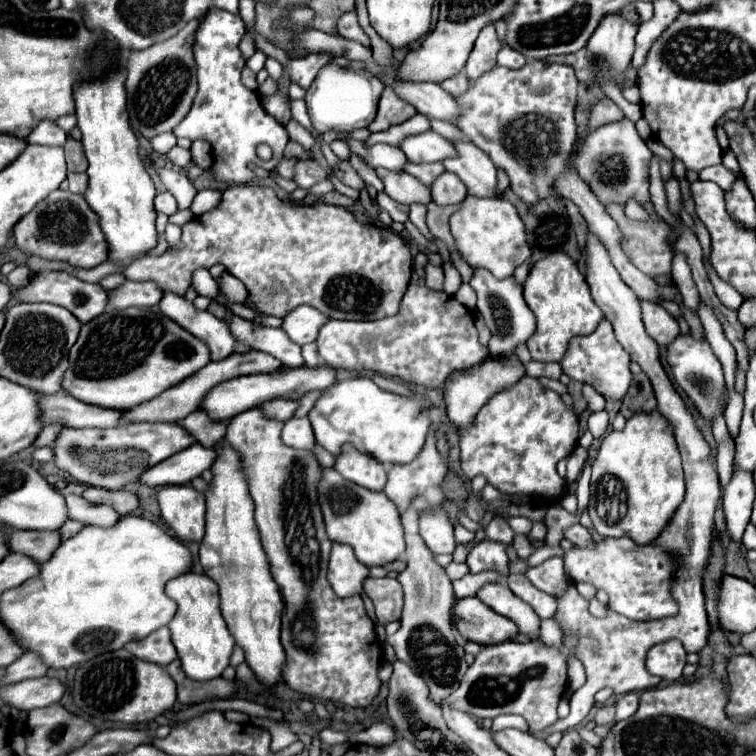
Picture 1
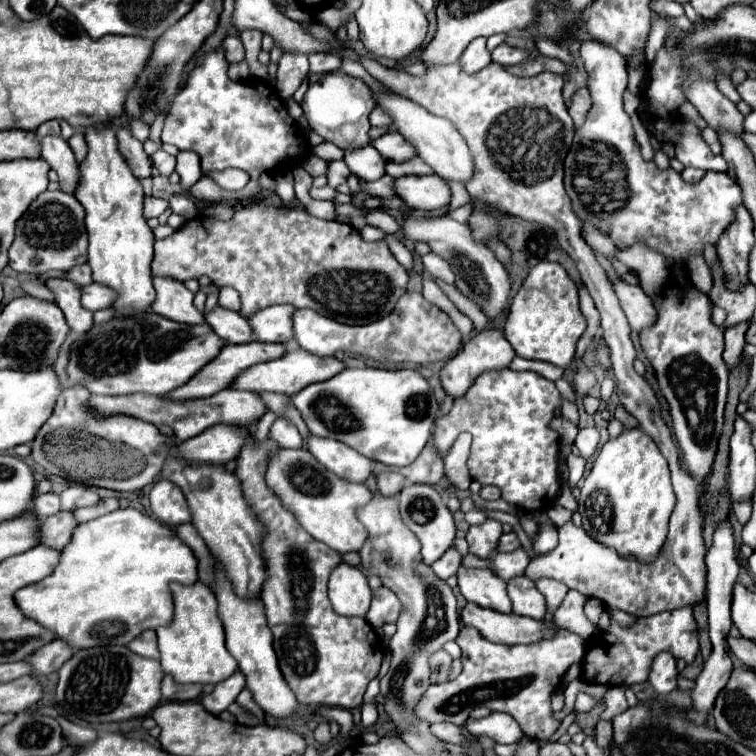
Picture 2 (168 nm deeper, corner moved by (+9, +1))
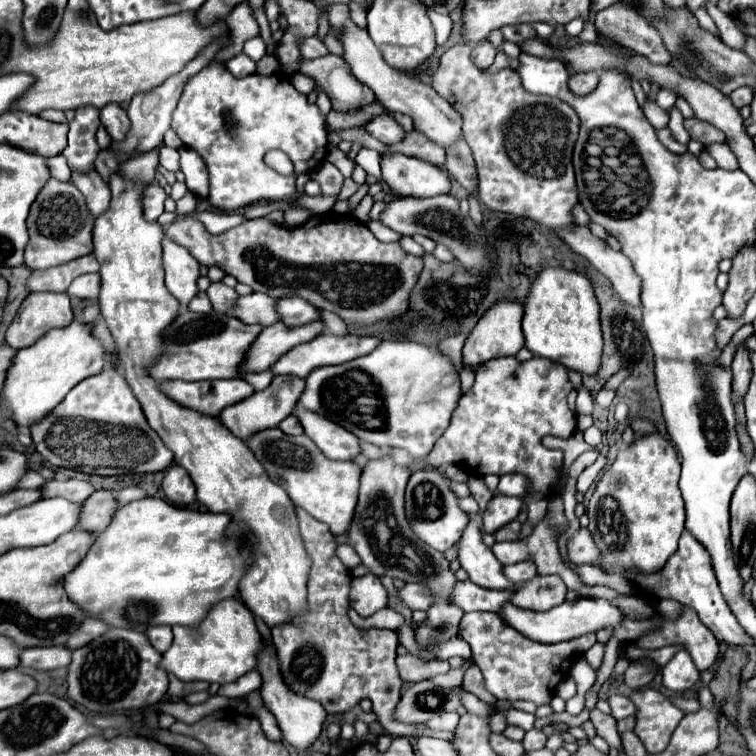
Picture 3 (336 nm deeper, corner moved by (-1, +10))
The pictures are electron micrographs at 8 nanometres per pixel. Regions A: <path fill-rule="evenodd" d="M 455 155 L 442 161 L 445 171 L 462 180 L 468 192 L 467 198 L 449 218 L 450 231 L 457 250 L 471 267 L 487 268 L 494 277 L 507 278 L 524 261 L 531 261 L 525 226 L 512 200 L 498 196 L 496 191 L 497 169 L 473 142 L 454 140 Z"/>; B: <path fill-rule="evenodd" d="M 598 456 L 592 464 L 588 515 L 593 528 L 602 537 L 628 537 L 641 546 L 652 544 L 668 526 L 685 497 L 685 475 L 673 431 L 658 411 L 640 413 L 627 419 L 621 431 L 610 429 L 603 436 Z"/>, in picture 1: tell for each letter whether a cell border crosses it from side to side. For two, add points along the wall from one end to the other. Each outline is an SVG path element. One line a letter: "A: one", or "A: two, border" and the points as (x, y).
A: two, border (468, 195), (471, 194), (478, 197), (497, 196)
B: one

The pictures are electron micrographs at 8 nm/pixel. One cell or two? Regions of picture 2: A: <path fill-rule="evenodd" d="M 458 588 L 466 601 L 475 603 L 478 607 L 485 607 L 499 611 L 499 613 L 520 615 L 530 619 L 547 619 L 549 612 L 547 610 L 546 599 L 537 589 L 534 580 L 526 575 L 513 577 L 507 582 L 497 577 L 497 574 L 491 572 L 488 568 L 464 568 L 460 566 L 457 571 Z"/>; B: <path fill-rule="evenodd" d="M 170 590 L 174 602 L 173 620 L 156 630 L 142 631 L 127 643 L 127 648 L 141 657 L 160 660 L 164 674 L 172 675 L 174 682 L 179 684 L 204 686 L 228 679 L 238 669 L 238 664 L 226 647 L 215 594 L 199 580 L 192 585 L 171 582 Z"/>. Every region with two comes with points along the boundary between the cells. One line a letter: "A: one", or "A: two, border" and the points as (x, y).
A: two, border (506, 582), (505, 588), (512, 611)
B: two, border (156, 630), (155, 634), (160, 659)

